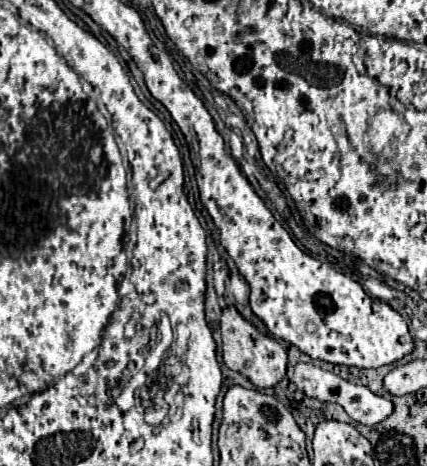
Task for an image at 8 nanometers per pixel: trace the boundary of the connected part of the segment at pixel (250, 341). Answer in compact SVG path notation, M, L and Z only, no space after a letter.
M225 306L219 324L221 324L221 336L223 336L223 362L231 370L241 372L259 388L275 386L285 376L285 368L287 368L285 348L275 338L261 334L259 328L237 310L237 306Z

